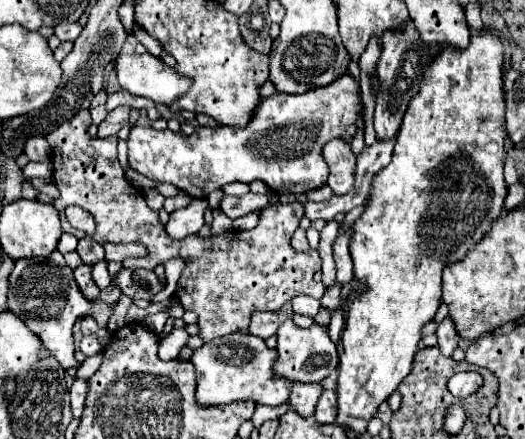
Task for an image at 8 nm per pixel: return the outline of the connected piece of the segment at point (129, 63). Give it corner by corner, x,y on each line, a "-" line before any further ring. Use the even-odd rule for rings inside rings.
118,53
114,57
114,69
116,69
116,77
122,89
134,95
148,97
154,103
170,105
170,101
174,101
176,97
186,93
186,89
190,89
190,79
178,77
172,67
164,65
158,57
150,57
150,53
142,53
142,55
140,53

